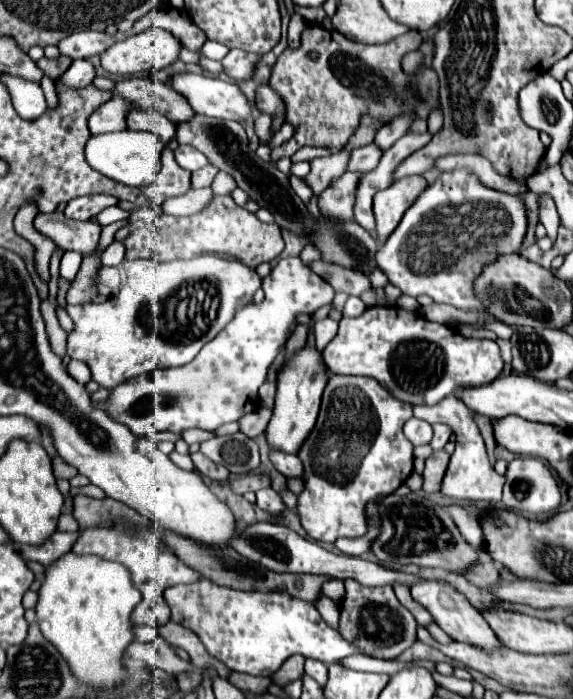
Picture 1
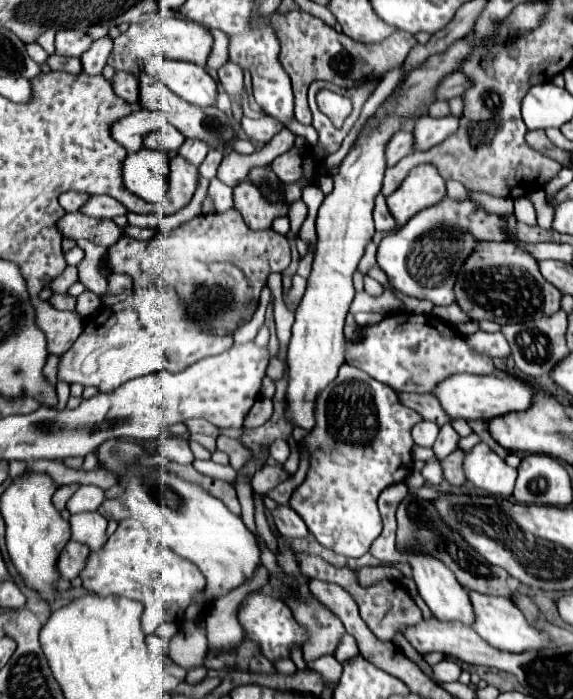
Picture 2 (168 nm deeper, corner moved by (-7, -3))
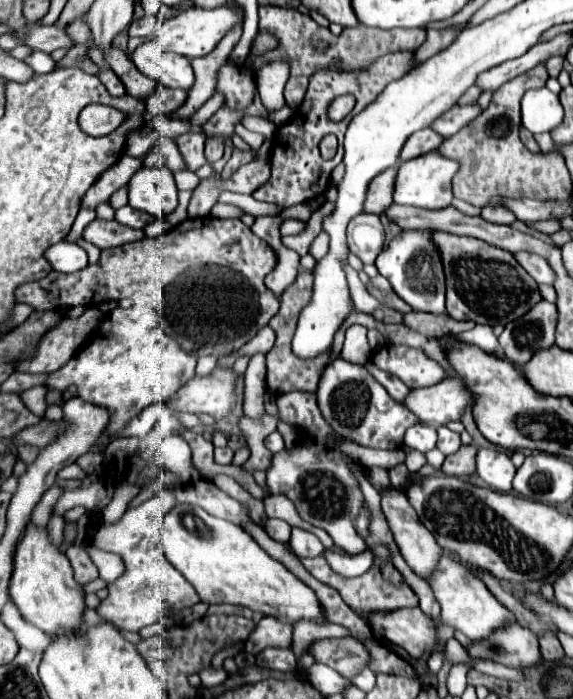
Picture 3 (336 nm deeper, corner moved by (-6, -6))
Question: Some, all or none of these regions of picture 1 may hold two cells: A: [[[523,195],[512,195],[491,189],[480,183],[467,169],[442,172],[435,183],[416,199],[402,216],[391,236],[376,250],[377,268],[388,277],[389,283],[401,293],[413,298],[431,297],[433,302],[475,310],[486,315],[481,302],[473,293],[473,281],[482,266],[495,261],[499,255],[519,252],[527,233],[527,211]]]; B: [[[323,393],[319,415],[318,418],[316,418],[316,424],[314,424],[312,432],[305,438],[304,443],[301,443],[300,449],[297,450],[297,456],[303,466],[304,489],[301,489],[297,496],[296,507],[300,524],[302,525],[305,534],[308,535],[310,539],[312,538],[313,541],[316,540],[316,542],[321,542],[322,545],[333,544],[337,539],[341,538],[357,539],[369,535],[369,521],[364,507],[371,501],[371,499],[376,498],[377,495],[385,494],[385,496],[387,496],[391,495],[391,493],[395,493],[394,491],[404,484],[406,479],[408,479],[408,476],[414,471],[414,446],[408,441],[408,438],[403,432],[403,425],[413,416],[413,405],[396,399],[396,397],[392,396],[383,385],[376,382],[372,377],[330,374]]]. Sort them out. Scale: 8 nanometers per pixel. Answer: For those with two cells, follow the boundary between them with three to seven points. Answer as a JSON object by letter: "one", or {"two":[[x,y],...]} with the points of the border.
{"A":"one","B":"one"}

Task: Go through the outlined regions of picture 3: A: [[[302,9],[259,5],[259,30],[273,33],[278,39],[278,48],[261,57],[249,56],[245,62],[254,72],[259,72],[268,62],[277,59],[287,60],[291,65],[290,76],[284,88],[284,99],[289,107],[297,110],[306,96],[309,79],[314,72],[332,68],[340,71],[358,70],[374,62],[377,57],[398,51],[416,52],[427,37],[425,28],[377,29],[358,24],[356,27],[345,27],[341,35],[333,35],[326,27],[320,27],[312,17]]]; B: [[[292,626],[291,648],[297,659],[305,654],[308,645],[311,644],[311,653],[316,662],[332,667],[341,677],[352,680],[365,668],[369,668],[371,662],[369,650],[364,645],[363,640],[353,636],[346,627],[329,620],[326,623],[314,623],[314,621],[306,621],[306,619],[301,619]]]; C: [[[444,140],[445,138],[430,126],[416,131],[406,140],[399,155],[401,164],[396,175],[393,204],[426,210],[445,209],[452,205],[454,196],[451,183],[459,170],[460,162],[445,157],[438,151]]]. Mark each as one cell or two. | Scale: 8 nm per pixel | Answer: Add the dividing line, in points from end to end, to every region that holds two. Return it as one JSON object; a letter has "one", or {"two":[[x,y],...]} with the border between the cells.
{"A":"one","B":{"two":[[352,636],[316,638],[311,643]]},"C":{"two":[[437,150],[428,150],[424,154],[419,154],[416,157],[401,162]]}}

